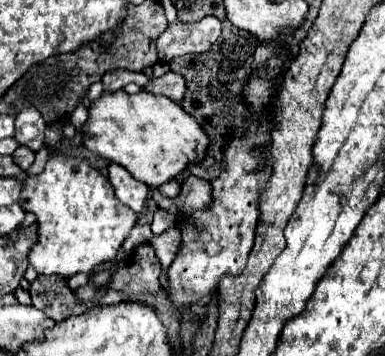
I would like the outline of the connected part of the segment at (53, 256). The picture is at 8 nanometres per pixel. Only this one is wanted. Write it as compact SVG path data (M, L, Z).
M52 153L42 173L24 181L20 207L36 217L38 241L32 247L28 261L40 275L72 277L76 273L92 273L96 265L110 261L130 229L136 223L136 213L124 207L116 197L110 181L88 161Z

